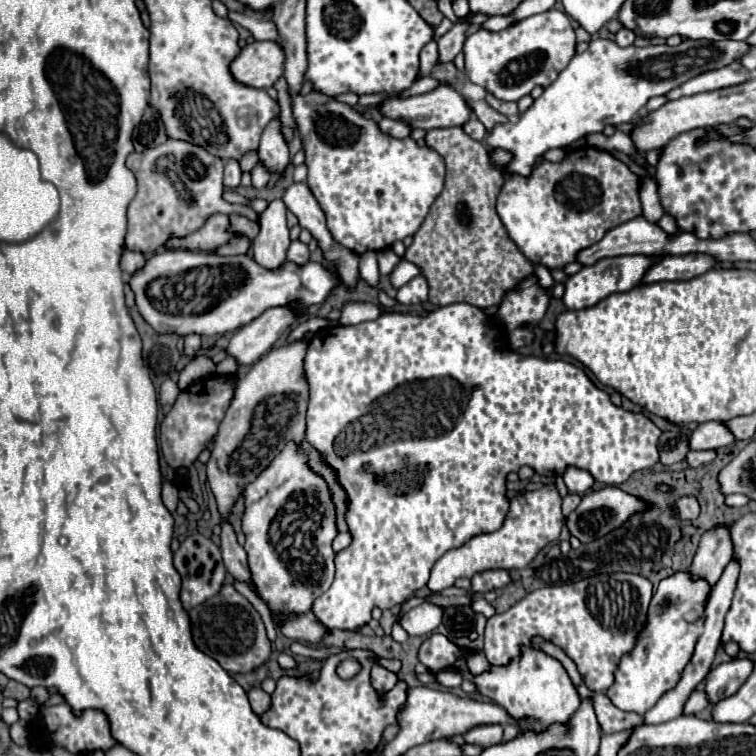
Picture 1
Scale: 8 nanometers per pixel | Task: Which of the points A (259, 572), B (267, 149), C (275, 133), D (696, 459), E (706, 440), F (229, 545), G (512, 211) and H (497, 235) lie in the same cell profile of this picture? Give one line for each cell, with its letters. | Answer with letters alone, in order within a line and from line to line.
A
B C
D
E
F
G
H

